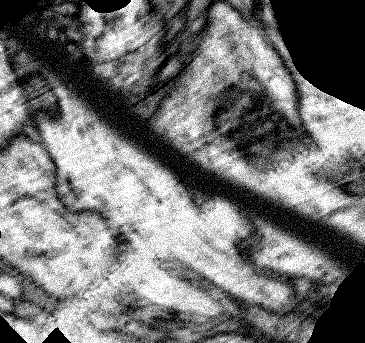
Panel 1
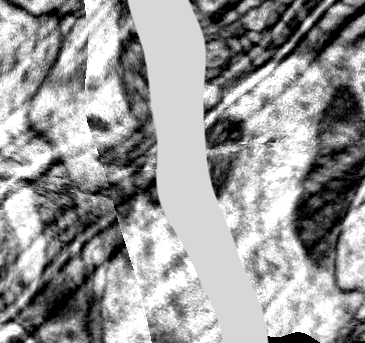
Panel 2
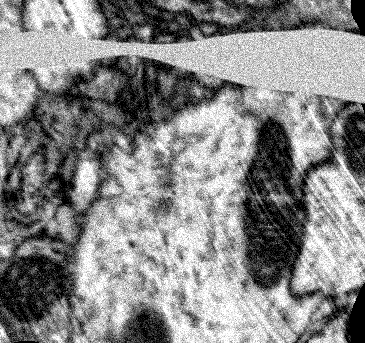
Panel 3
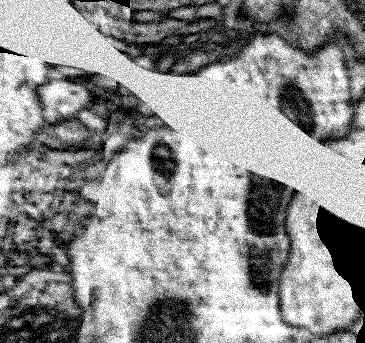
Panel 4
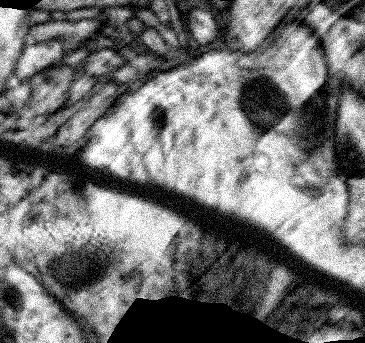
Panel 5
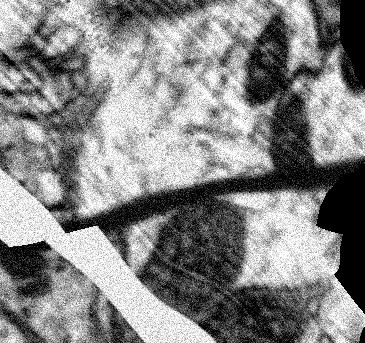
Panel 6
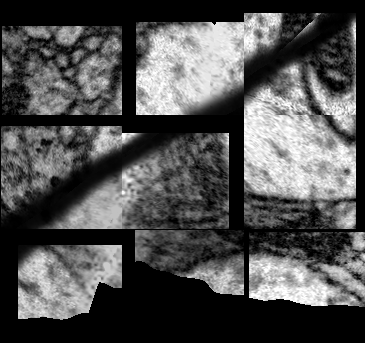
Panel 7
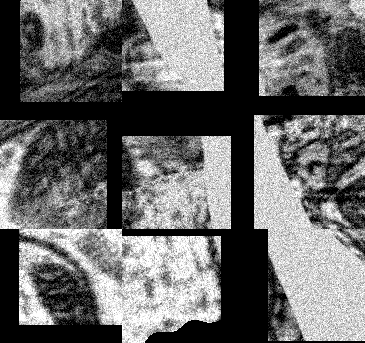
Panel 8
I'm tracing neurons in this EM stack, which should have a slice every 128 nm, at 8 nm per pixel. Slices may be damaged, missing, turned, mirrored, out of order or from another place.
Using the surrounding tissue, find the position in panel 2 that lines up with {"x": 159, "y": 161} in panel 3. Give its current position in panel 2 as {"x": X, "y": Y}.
{"x": 223, "y": 104}

